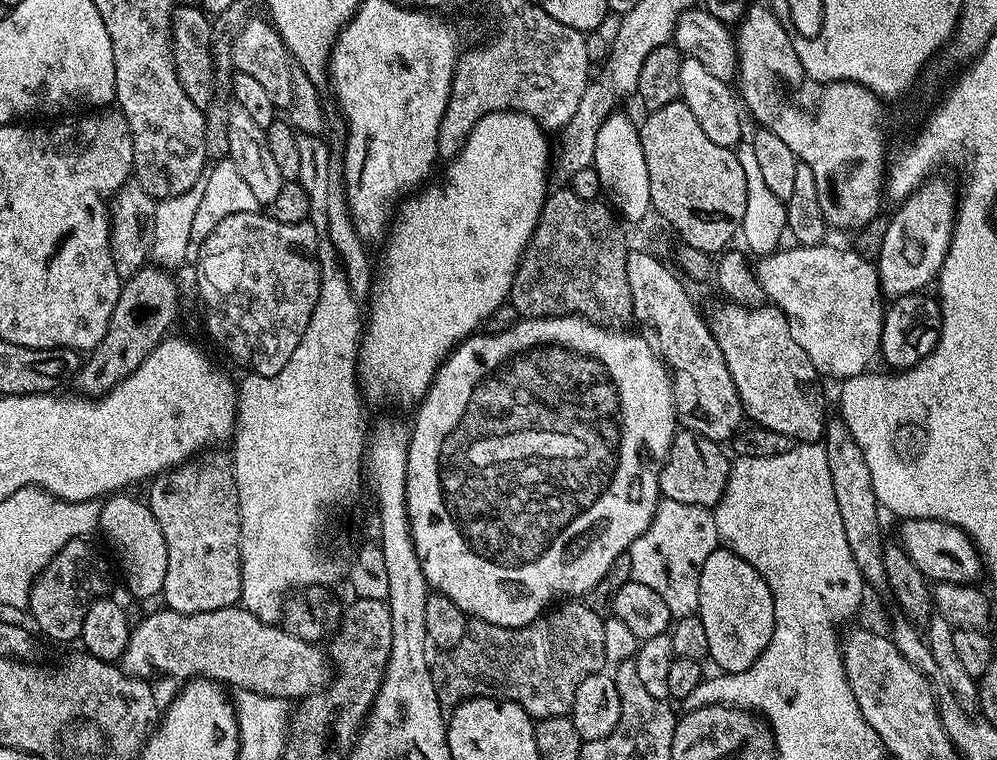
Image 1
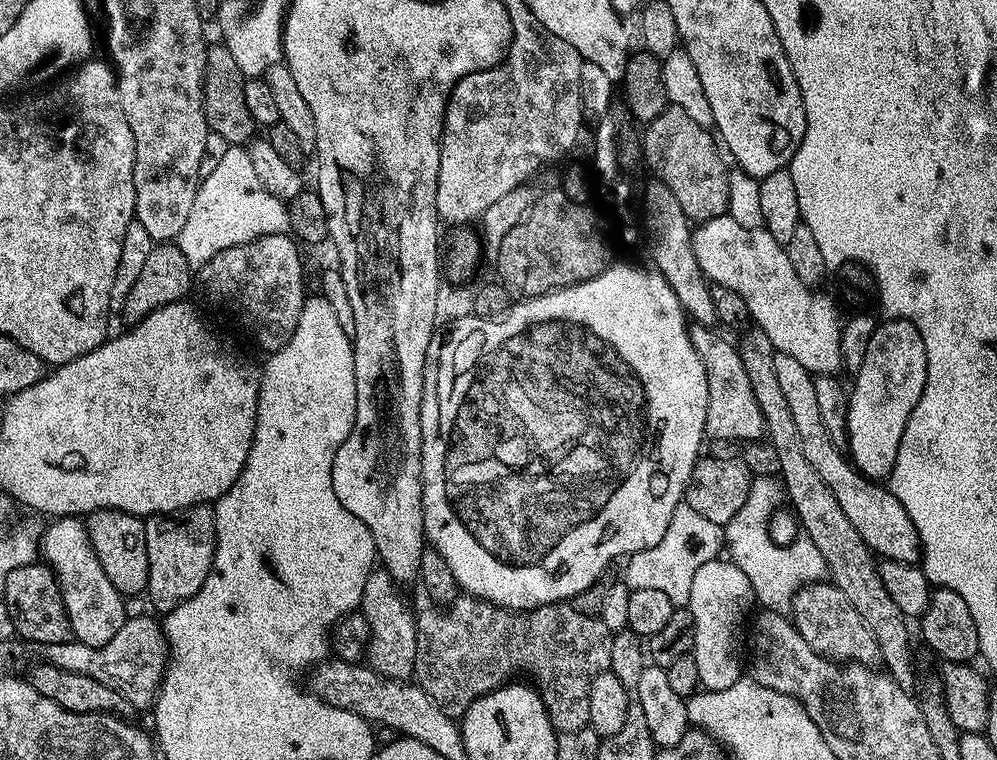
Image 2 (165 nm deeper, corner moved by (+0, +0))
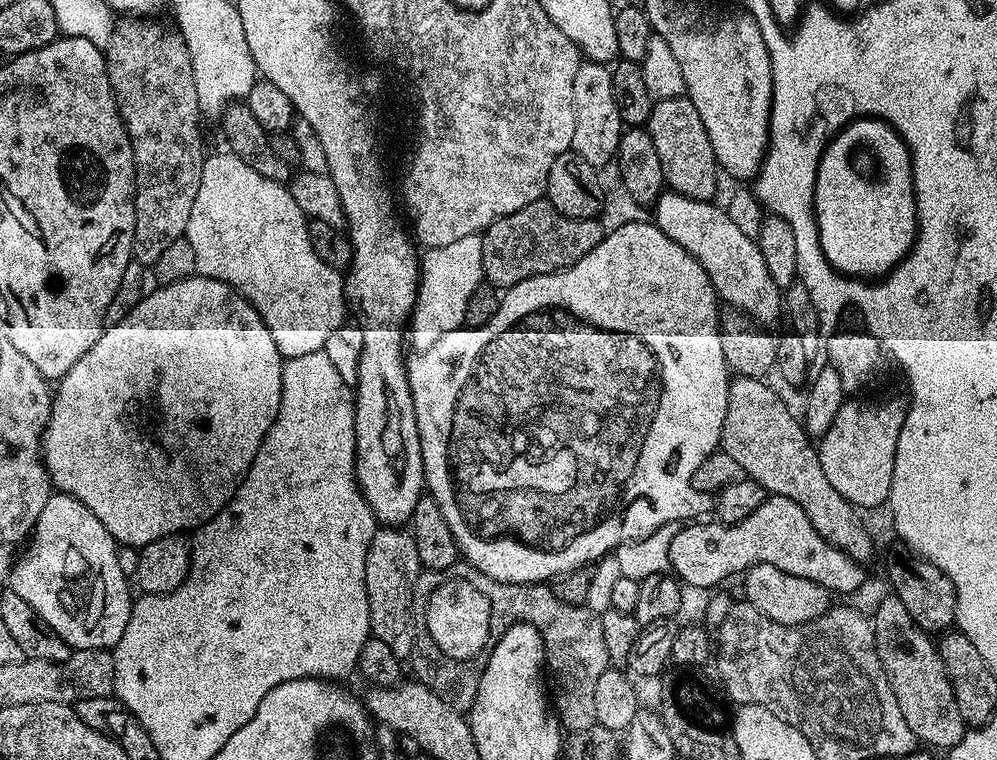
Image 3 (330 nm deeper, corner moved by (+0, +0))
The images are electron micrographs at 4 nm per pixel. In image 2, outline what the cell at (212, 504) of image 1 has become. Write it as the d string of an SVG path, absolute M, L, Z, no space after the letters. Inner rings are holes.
M197 504L196 507L187 509L186 514L149 516L143 523L146 555L149 559L146 596L152 599L153 606L160 611L160 614L167 614L174 611L182 602L194 598L194 594L198 594L198 590L202 590L216 557L216 517L208 504Z

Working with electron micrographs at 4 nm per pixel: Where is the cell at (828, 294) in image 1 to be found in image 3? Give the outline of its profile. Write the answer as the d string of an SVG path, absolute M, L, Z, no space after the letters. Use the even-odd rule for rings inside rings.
M665 190L657 198L654 222L670 242L678 242L700 263L710 278L717 297L727 307L737 308L761 326L772 326L782 316L782 289L770 278L762 250L755 239L742 234L725 209L712 200L691 200L682 194Z

